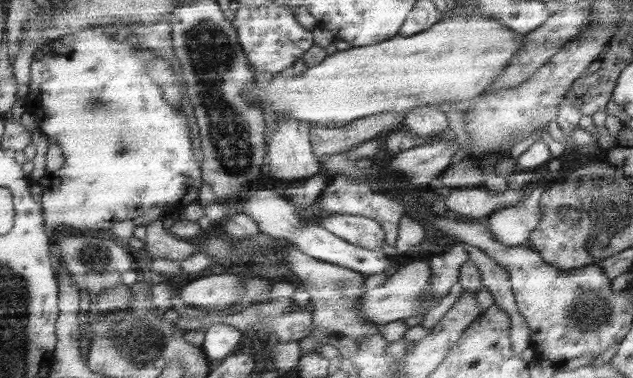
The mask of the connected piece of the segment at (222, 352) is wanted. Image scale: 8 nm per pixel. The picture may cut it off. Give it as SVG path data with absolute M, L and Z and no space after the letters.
M215 324L207 330L207 340L201 346L207 354L207 360L227 360L235 356L235 350L243 338L243 332L227 326L227 324Z

